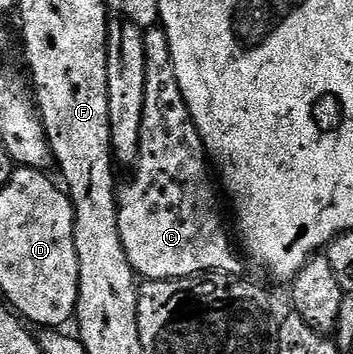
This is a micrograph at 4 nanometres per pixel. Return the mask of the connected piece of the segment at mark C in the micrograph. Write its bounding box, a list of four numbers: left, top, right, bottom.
[117,26,245,281]

